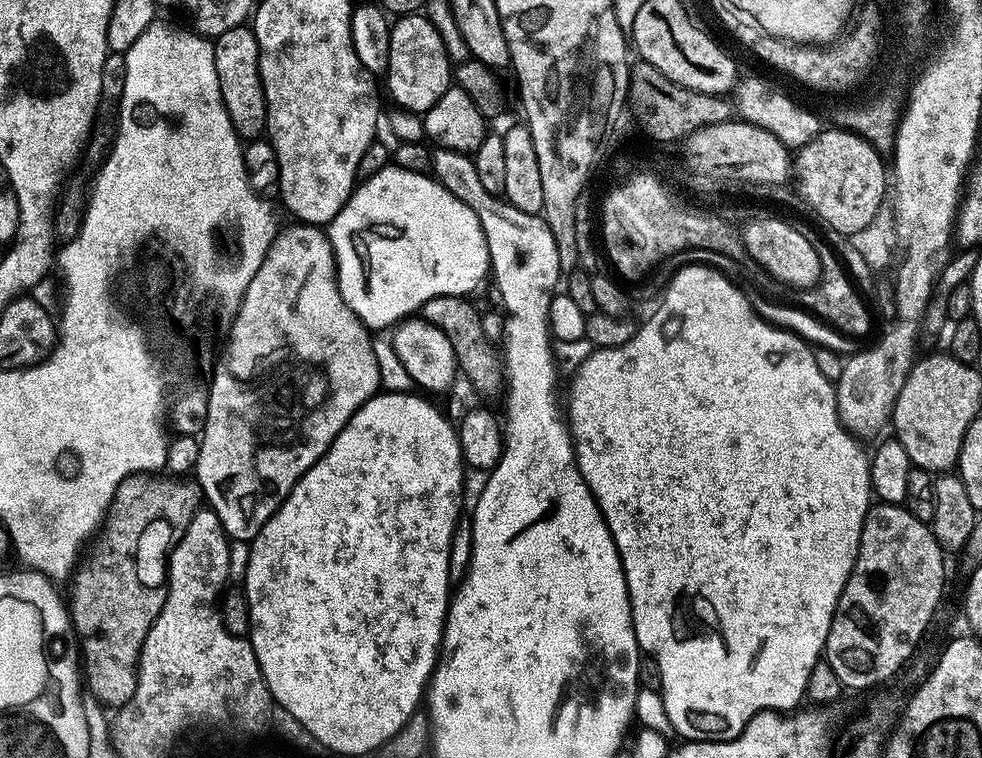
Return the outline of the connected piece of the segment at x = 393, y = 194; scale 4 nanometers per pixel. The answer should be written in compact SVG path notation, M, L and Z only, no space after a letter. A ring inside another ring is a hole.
M389 166L378 170L378 174L357 183L352 190L352 197L346 201L344 208L333 218L331 224L327 225L326 231L328 240L332 243L332 252L336 256L336 281L340 287L342 298L346 302L346 306L350 306L350 310L354 310L354 314L369 330L391 329L399 324L401 320L419 313L424 304L430 302L430 298L438 298L439 296L467 297L472 294L468 292L474 291L483 282L484 275L487 277L490 272L488 243L484 237L482 226L478 222L476 211L466 202L454 198L454 194L450 194L450 190L446 190L439 180L423 172L411 172L397 166Z

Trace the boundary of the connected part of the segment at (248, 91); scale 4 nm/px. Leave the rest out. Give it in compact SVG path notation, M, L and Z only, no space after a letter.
M241 26L226 30L215 37L216 53L214 62L218 66L218 82L230 122L236 127L241 138L265 135L268 126L268 103L264 97L264 87L260 77L260 51L256 35L251 27Z

